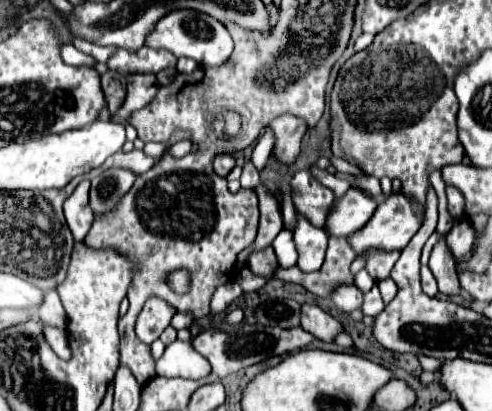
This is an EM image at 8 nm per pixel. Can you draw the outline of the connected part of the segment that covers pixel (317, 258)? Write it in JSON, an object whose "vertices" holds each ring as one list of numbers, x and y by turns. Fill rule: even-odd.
{"vertices":[[298,215,294,243,298,249,298,267,306,273,318,271,326,257,326,247,328,247,326,231,310,225,302,215]]}

